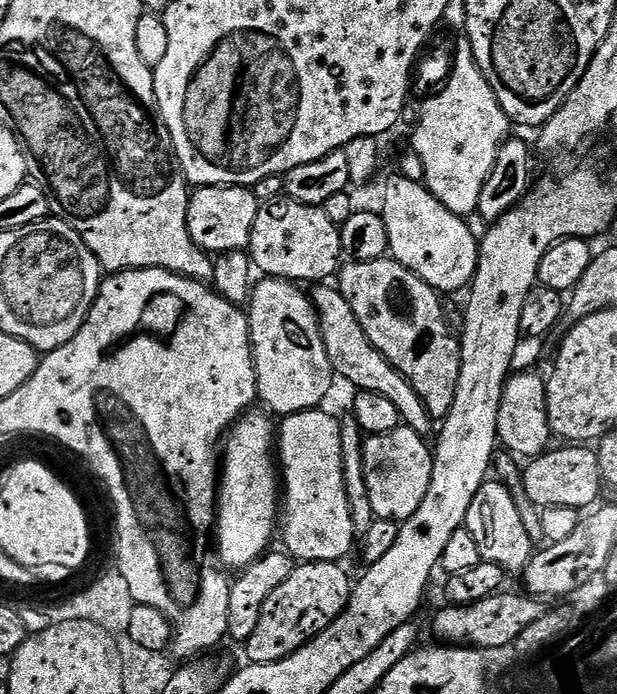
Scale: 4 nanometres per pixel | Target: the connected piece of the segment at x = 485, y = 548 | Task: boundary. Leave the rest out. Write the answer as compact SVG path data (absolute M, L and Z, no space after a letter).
M490 478L478 490L474 502L470 506L468 532L474 534L474 542L478 542L481 561L496 564L507 573L523 573L532 561L534 547L532 548L532 536L528 533L528 524L512 497L512 492L504 484L499 484L496 478Z

